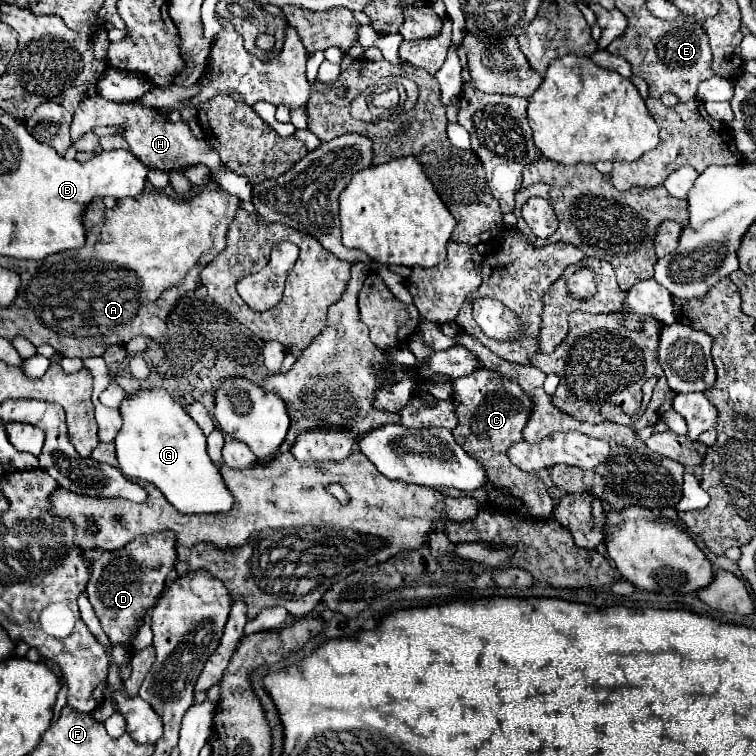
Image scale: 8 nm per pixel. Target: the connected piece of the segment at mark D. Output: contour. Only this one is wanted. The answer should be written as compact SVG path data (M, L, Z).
M169 530L155 532L153 546L149 544L149 540L131 540L123 548L103 552L101 558L93 560L87 594L93 604L95 616L99 618L103 632L109 636L113 646L125 646L135 638L137 630L143 626L143 616L153 608L159 594L163 592L175 560L175 532Z

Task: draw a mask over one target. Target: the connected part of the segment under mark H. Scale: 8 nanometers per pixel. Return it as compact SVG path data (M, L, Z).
M101 94L91 96L85 100L73 114L71 122L71 140L79 140L85 132L93 130L95 126L115 126L115 128L125 128L123 138L129 144L129 150L149 168L163 170L163 172L173 172L173 170L185 170L193 164L205 164L215 178L219 180L219 186L227 190L229 194L237 196L243 202L251 200L251 182L243 176L237 176L233 172L227 172L219 160L219 154L209 148L205 140L197 140L191 136L191 130L185 122L171 122L167 116L161 116L159 110L143 106L141 102L111 102L105 100Z

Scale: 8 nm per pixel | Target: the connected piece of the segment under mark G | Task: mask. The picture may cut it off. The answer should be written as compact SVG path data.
M141 388L125 396L119 414L123 426L115 436L115 454L127 478L155 484L183 514L217 514L233 506L231 492L205 452L205 434L165 388Z

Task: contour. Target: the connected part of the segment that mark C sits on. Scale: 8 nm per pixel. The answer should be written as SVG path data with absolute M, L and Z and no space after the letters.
M479 368L477 372L471 372L469 376L461 376L453 380L453 404L457 412L457 428L453 430L455 442L479 464L483 464L487 478L505 490L511 490L515 496L523 498L525 506L531 510L533 518L547 520L553 512L553 498L547 492L547 486L543 480L535 474L523 472L507 456L507 448L513 442L521 442L521 430L529 418L531 412L531 398L507 378L499 376L497 372Z

